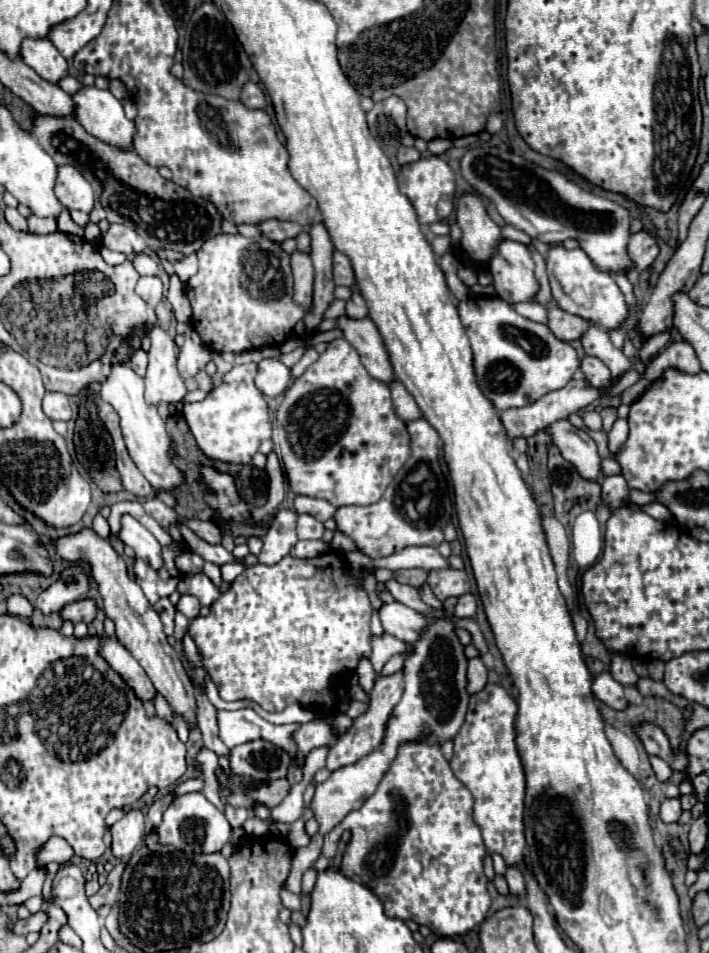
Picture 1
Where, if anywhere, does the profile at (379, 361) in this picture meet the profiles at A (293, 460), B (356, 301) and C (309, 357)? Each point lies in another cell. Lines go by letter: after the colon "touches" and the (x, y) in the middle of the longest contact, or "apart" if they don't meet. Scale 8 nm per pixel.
A: touches (363, 364)
B: touches (355, 318)
C: apart

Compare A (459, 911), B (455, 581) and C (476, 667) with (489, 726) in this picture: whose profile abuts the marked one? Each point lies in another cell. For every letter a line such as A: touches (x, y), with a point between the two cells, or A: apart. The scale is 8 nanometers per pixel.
A: touches (472, 805)
B: apart
C: touches (480, 690)

